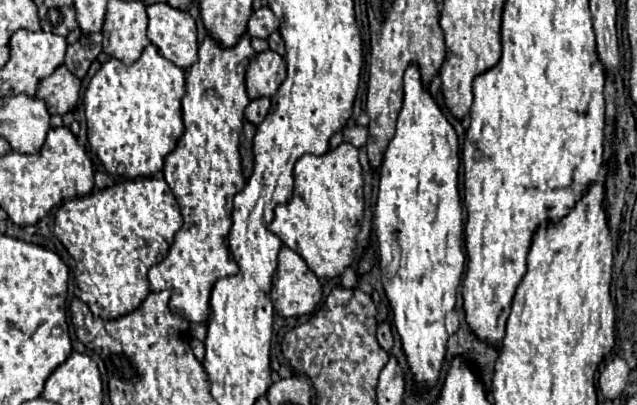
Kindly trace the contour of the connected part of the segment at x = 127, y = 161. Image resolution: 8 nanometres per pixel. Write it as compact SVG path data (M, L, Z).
M146 46L142 56L126 66L116 58L110 58L102 68L96 72L96 76L90 80L86 92L84 92L84 108L86 108L86 124L88 124L88 144L92 152L100 158L108 174L113 177L122 174L126 178L138 178L138 176L154 176L162 170L164 158L176 148L178 138L184 132L182 122L182 96L186 90L184 70L180 70L176 64L166 60L156 46Z

